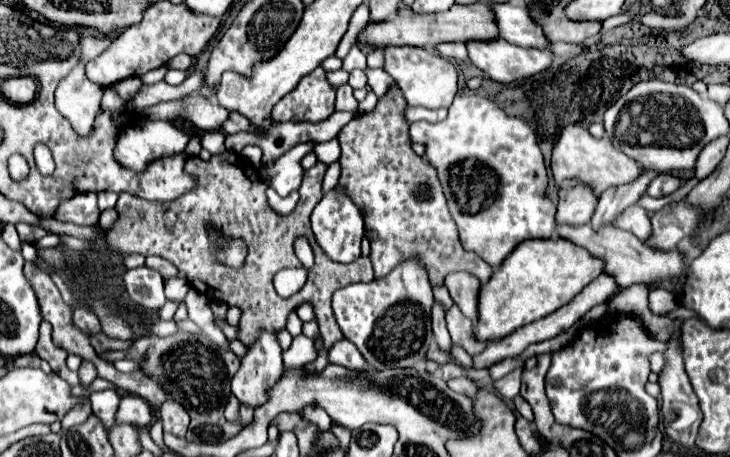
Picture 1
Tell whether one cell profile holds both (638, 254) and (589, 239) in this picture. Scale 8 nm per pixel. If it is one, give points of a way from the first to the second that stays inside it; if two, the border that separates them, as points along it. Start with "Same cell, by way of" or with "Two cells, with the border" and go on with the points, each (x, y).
Same cell, by way of (614, 246)

